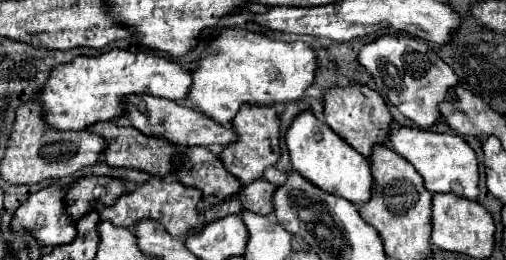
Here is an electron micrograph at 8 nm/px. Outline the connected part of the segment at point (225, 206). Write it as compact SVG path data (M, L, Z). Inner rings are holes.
M253 180L251 184L241 186L241 190L231 198L213 204L209 210L203 210L203 216L205 220L217 220L227 214L239 214L241 210L251 210L255 214L271 214L273 212L271 196L275 188L277 186L267 180Z

